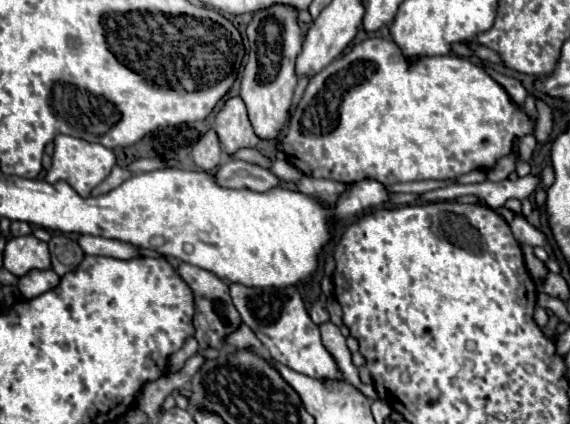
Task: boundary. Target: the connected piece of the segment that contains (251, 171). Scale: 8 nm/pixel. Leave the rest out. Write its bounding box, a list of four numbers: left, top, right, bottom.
[214,158,280,192]

